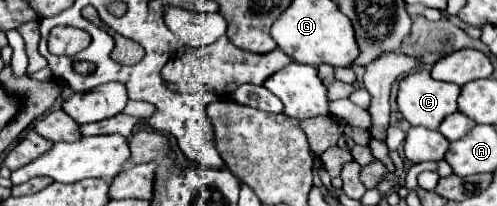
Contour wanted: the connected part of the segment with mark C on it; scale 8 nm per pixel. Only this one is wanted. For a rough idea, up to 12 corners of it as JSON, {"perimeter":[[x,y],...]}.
{"perimeter":[[429,70],[401,80],[397,104],[411,126],[437,130],[461,88]]}

